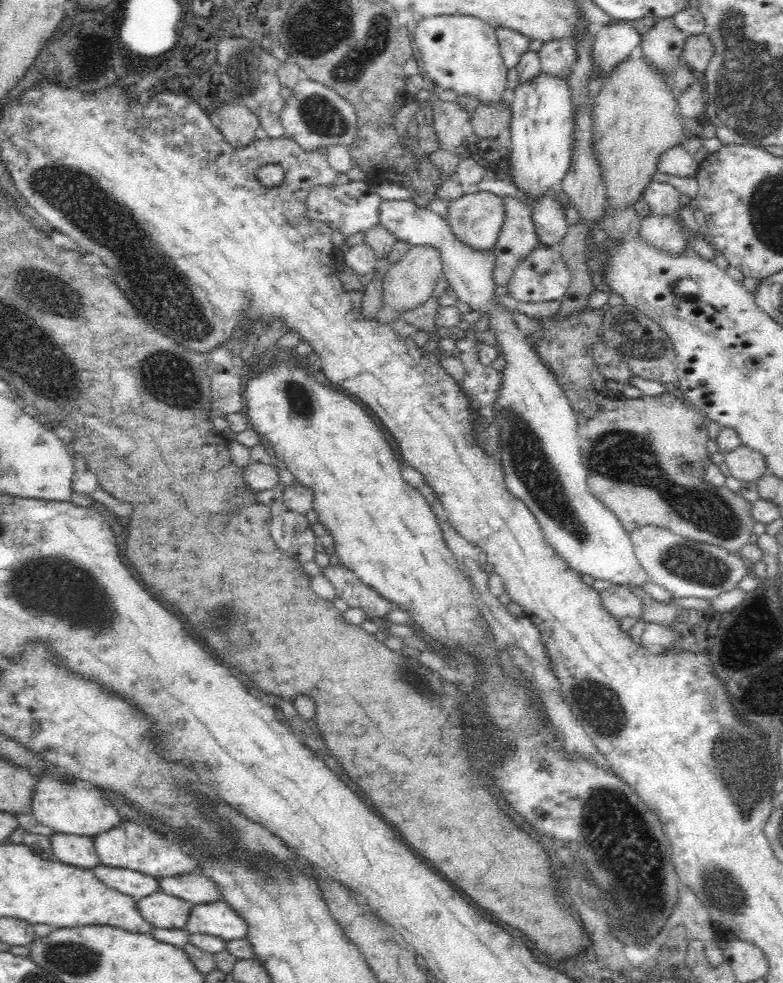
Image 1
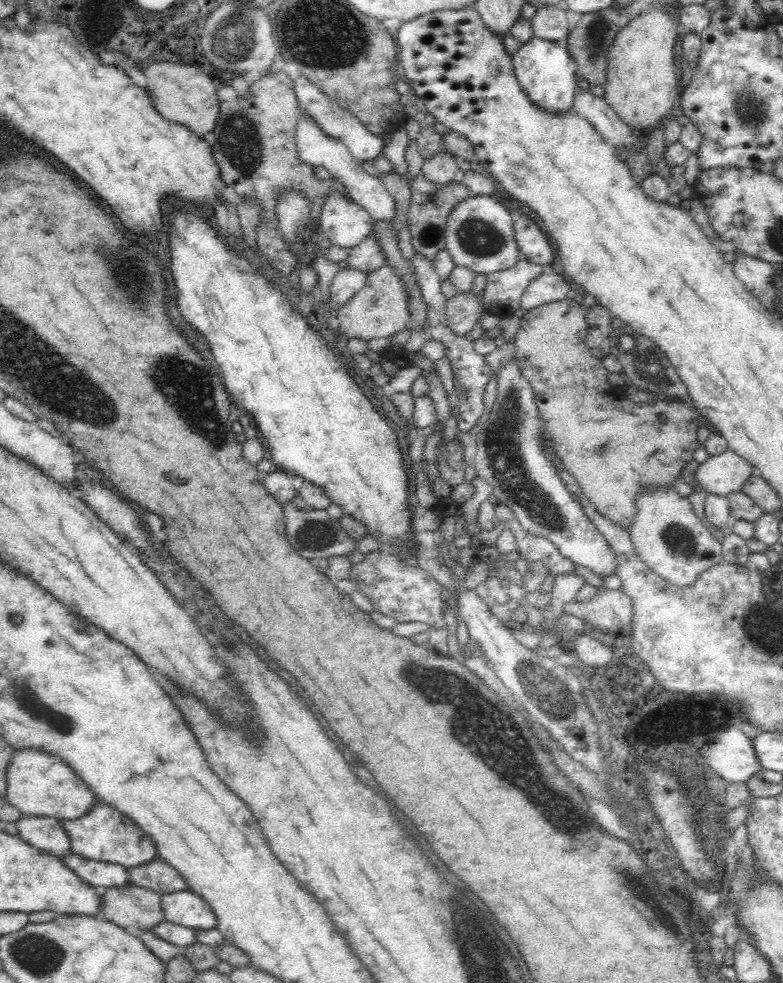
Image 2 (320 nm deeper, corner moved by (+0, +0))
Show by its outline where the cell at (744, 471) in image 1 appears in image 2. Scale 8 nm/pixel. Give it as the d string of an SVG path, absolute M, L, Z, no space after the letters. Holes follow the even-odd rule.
M729 448L726 452L709 455L699 464L693 477L698 488L726 496L729 492L740 491L754 473L755 466Z

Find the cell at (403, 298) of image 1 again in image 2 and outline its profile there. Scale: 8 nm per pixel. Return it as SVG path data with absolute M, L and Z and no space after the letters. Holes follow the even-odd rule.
M382 266L367 274L367 282L353 298L337 310L338 330L350 338L367 341L369 338L392 337L408 328L411 320L409 284L392 266Z

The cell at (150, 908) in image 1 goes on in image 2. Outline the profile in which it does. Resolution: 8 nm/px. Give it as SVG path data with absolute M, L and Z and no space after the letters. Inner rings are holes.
M134 884L102 890L102 918L129 931L152 930L166 920L162 895Z

